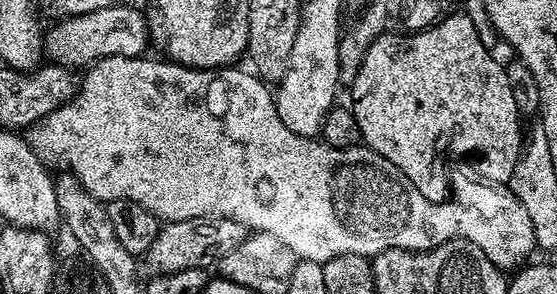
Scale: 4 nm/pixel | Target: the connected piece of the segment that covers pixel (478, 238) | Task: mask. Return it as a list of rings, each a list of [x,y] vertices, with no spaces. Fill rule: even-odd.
[[[111,55],[105,59],[97,59],[87,68],[88,76],[85,74],[81,78],[80,91],[71,101],[54,109],[26,131],[28,143],[45,165],[52,169],[64,167],[60,169],[77,178],[86,193],[92,194],[105,205],[119,199],[138,201],[142,209],[150,209],[150,213],[154,213],[161,221],[169,223],[190,221],[194,217],[230,217],[230,221],[242,221],[242,225],[246,225],[249,232],[278,237],[278,241],[290,245],[297,260],[309,259],[322,264],[334,257],[342,257],[346,253],[375,257],[386,249],[429,251],[451,239],[465,239],[474,241],[474,245],[478,245],[482,253],[486,253],[486,257],[490,257],[490,261],[494,261],[494,265],[501,271],[512,273],[525,266],[529,262],[528,254],[537,250],[534,225],[530,225],[530,213],[526,213],[522,201],[518,201],[518,197],[514,197],[514,193],[509,191],[507,186],[500,185],[492,189],[492,192],[487,192],[487,208],[482,209],[470,208],[470,205],[458,205],[454,201],[443,203],[426,201],[426,197],[422,197],[422,193],[414,189],[414,181],[410,181],[410,177],[406,177],[402,169],[390,165],[390,161],[383,159],[377,151],[371,151],[369,147],[363,145],[345,148],[329,147],[319,138],[308,138],[291,132],[279,116],[273,88],[251,70],[239,71],[239,66],[236,65],[219,69],[183,67],[180,63],[165,61],[163,58],[160,58],[161,60],[148,58]]]

